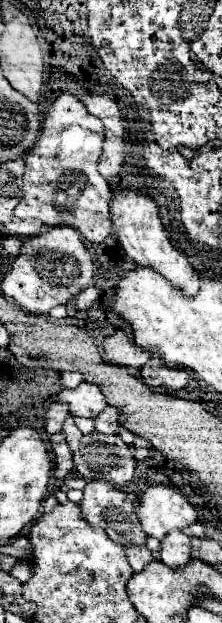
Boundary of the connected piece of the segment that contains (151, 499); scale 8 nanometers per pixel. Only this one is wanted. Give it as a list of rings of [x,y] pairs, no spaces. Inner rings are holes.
[[[150,486],[136,508],[148,536],[162,540],[170,530],[186,530],[198,522],[198,508],[168,486]]]

